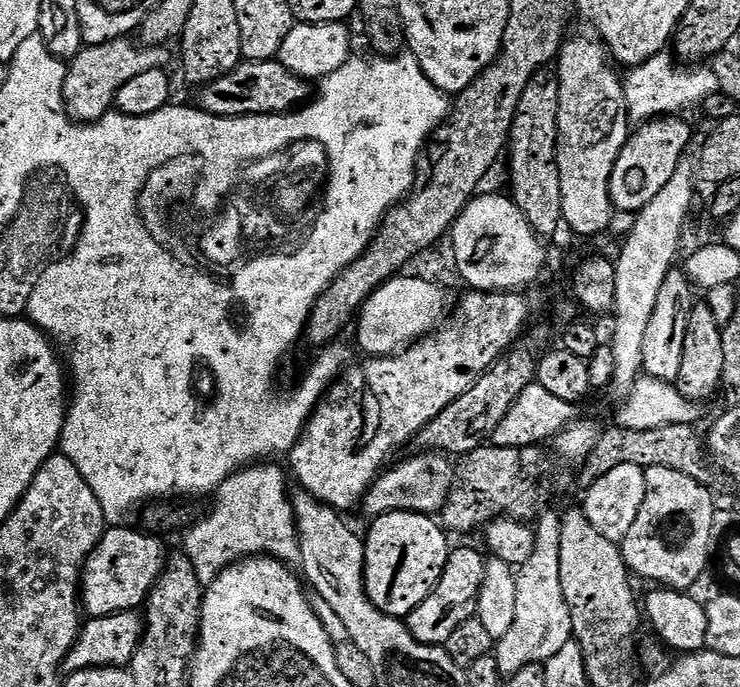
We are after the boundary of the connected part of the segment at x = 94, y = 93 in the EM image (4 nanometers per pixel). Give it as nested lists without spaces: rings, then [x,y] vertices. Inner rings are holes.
[[[131,39],[107,40],[105,44],[90,44],[81,47],[77,56],[73,56],[67,65],[68,73],[64,83],[64,105],[69,116],[78,124],[95,125],[113,111],[116,95],[130,78],[146,74],[146,70],[164,68],[167,65],[167,47],[146,48]]]

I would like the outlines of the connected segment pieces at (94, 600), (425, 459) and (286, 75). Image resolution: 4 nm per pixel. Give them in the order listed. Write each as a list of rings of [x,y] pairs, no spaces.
[[[112,526],[105,531],[96,550],[84,564],[80,582],[82,608],[89,617],[109,616],[139,609],[147,601],[166,563],[166,551],[147,531]]]
[[[423,452],[415,455],[402,464],[393,463],[387,471],[377,476],[362,501],[362,512],[365,512],[368,518],[384,516],[387,512],[436,514],[443,508],[448,495],[456,487],[457,465],[439,452]]]
[[[279,59],[244,60],[225,76],[211,80],[199,89],[198,107],[201,112],[215,116],[281,116],[284,112],[299,109],[305,103],[304,87],[304,77],[286,70]]]

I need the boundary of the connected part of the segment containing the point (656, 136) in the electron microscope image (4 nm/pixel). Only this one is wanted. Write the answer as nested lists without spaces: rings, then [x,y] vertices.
[[[657,118],[644,122],[640,128],[629,135],[618,162],[614,162],[614,174],[610,174],[610,198],[617,213],[635,214],[642,211],[658,195],[658,190],[674,178],[680,160],[689,151],[688,143],[692,140],[692,128],[684,118]]]

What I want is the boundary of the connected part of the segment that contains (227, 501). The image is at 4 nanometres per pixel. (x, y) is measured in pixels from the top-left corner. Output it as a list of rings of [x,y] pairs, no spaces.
[[[271,464],[249,465],[220,484],[216,491],[218,502],[212,512],[187,534],[183,551],[201,584],[211,584],[229,565],[247,558],[268,555],[281,563],[299,561],[296,515],[293,513],[291,493],[286,488],[288,476]]]

